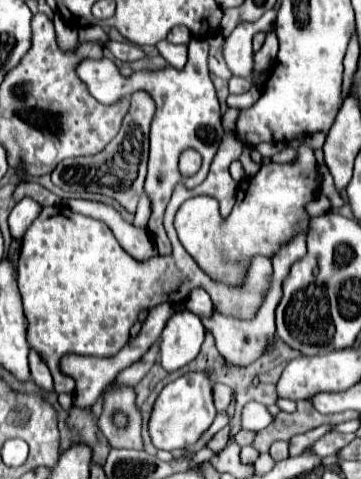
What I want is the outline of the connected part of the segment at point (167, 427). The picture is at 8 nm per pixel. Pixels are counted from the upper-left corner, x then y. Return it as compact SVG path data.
M188 372L182 377L168 383L154 403L148 427L150 427L150 437L152 437L152 443L156 449L174 451L174 449L182 449L186 445L194 445L200 439L200 435L212 425L212 421L216 417L216 407L214 407L212 396L214 382L210 379L209 374Z

